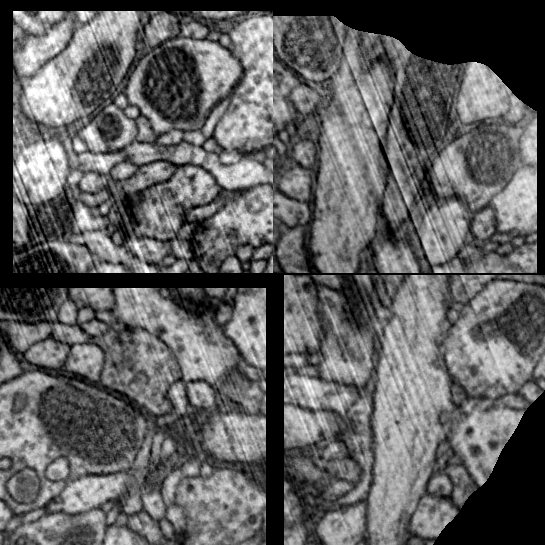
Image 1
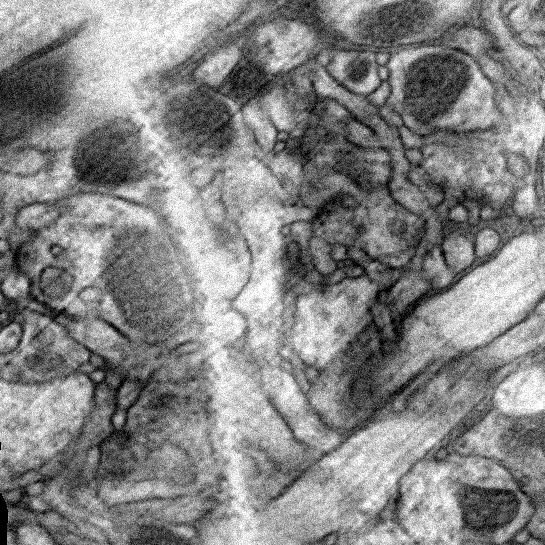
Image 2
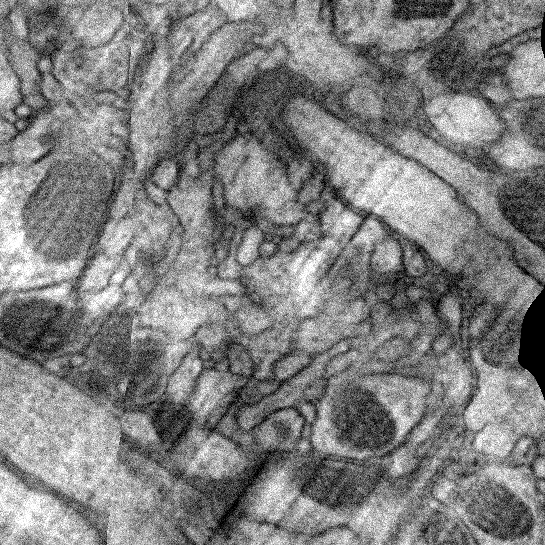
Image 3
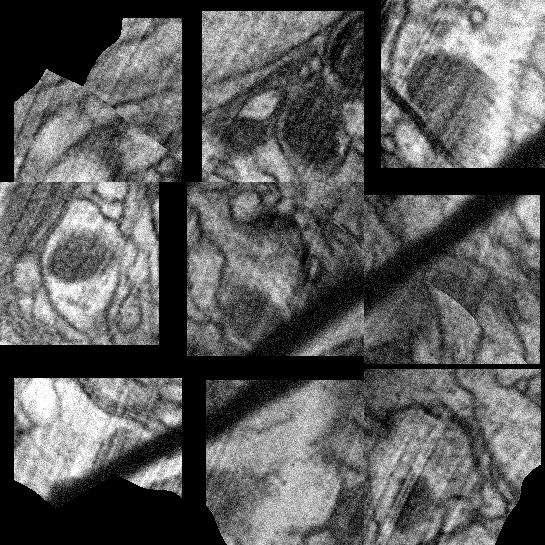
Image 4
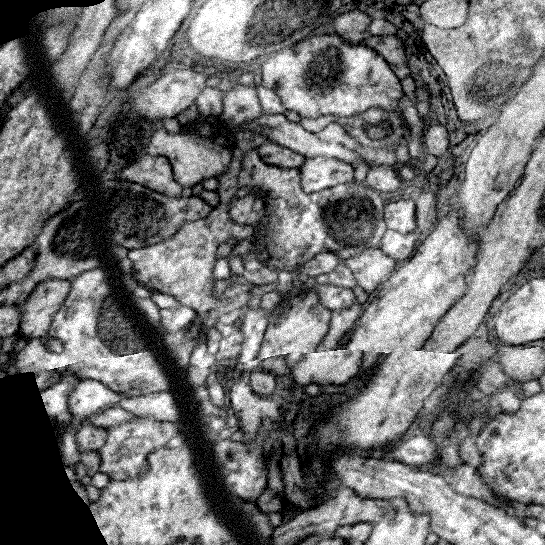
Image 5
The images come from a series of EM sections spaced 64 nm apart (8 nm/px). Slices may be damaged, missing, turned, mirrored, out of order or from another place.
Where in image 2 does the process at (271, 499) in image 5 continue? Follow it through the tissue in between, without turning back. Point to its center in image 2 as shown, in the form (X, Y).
(206, 479)

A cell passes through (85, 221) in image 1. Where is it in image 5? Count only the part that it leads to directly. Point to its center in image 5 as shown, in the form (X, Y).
(198, 150)

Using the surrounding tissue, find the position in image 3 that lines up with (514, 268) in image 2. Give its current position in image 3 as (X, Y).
(443, 238)

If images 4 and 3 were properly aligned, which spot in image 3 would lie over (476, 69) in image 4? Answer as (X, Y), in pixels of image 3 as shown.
(22, 216)

